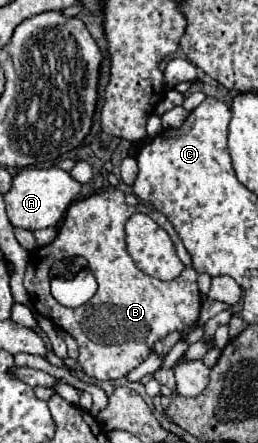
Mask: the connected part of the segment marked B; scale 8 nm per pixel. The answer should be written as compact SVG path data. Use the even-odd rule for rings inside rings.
M117 188L91 194L69 206L57 238L51 244L31 252L25 272L25 288L37 312L53 320L55 326L61 326L79 342L77 362L87 376L97 380L123 378L129 370L137 368L151 354L157 340L165 338L171 332L183 332L189 326L195 326L201 312L197 272L191 268L191 256L187 254L171 222L147 204L137 204L135 208L127 206L125 194ZM135 212L151 216L173 238L177 256L181 258L181 262L185 262L185 270L175 280L163 282L159 278L143 274L125 250L123 228L127 218ZM67 256L87 258L87 262L91 264L91 272L95 272L95 280L99 280L99 292L95 292L95 296L79 308L63 308L61 304L55 304L49 292L47 264L53 264L55 258Z

